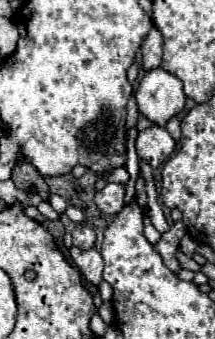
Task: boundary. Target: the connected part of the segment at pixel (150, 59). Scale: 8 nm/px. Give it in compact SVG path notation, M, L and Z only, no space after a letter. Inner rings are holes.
M152 27L142 45L142 65L146 71L150 71L158 67L160 61L162 61L162 33L156 27Z

